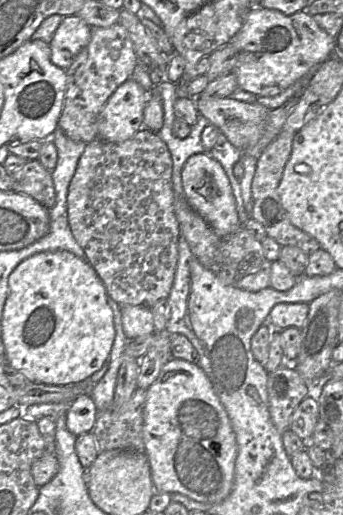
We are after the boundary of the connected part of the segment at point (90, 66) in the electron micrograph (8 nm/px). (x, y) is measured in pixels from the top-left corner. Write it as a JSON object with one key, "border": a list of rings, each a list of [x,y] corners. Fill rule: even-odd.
{"border":[[[117,23],[106,28],[91,27],[90,42],[65,70],[67,84],[58,128],[76,141],[90,143],[96,140],[98,119],[102,109],[113,92],[131,78],[138,62],[133,44],[123,26]]]}

